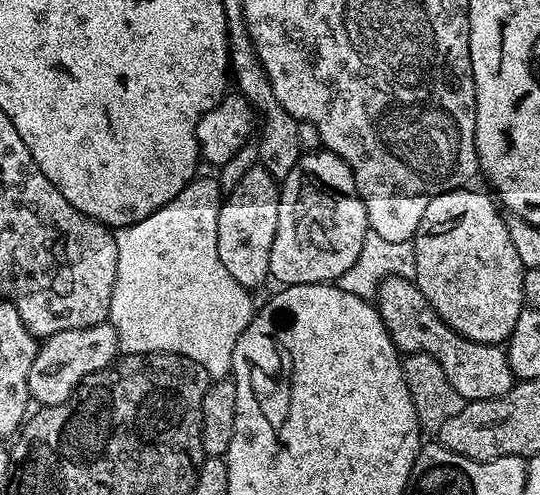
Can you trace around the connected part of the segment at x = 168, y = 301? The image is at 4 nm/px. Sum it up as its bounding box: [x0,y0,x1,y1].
[109,175,252,379]

